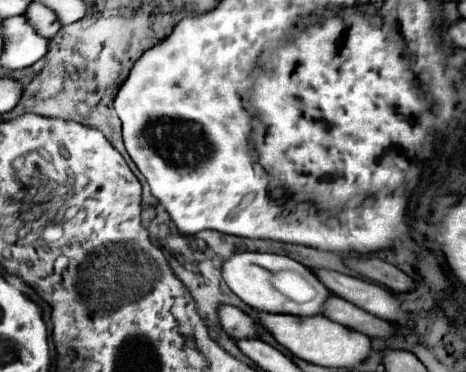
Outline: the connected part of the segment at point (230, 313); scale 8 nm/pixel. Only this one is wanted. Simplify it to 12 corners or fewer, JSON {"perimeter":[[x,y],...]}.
{"perimeter":[[223,305],[219,319],[233,339],[255,339],[253,319]]}

